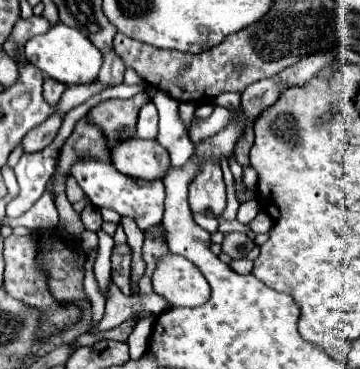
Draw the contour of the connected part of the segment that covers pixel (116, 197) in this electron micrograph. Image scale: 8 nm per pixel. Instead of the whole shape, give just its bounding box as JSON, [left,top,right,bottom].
[70,158,164,230]

